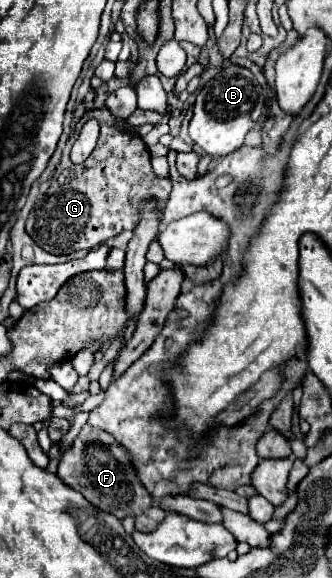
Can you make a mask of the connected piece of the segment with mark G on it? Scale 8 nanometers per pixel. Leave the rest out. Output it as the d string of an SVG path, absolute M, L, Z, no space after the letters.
M105 106L93 110L91 116L97 118L101 124L101 136L95 150L83 164L67 164L67 160L63 158L51 178L47 192L43 194L43 198L39 198L37 206L31 210L27 218L27 234L35 240L35 244L39 244L43 250L51 254L73 254L77 250L91 250L125 230L133 230L139 222L139 204L153 196L157 198L159 206L165 208L171 192L171 180L159 178L153 172L151 154L139 134L119 130L115 126L113 114Z

